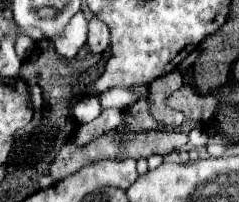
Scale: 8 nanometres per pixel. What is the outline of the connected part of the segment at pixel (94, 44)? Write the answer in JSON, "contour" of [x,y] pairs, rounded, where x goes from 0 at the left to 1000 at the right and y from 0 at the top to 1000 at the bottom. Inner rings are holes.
{"contour":[[[406,84],[372,104],[372,193],[364,233],[381,262],[431,262],[456,223],[456,134],[439,134]]]}

